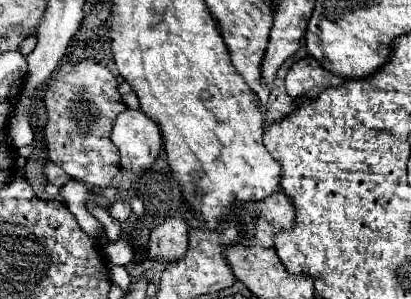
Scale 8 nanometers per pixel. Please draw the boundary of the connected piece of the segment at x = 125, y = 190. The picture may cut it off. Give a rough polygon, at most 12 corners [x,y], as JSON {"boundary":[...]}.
{"boundary":[[142,110],[116,116],[110,140],[124,178],[120,198],[144,212],[132,182],[162,148],[162,132]]}

